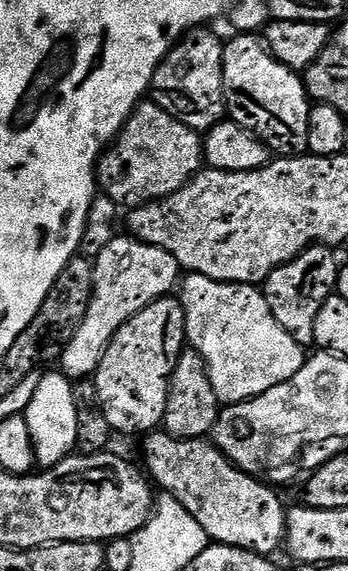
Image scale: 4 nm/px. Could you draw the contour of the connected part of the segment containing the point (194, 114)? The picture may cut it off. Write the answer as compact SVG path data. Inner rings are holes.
M193 29L176 42L159 63L151 86L151 100L155 104L167 111L167 115L179 119L179 123L198 131L214 129L227 113L223 83L225 46L222 38L217 38L211 30Z

